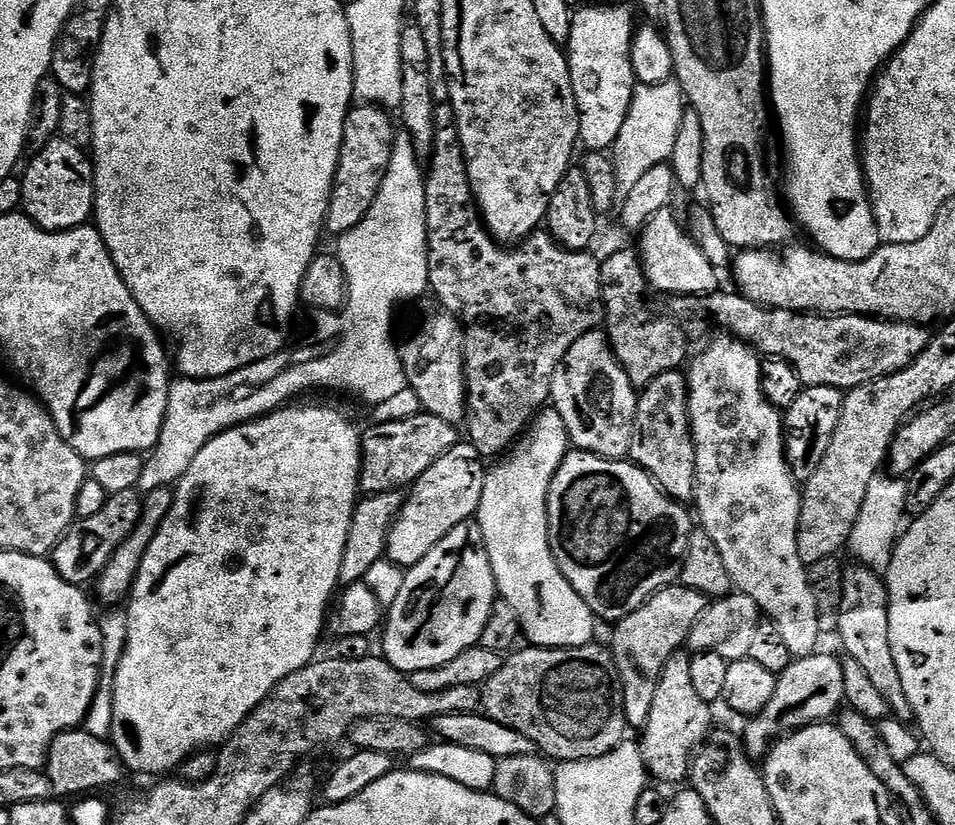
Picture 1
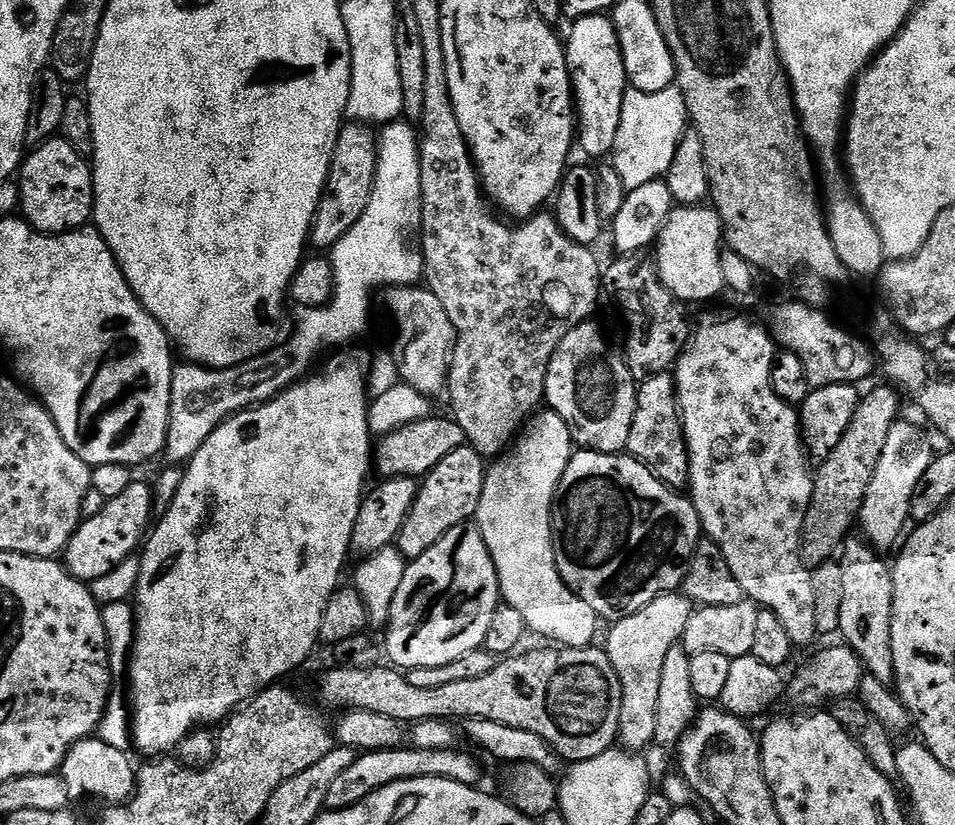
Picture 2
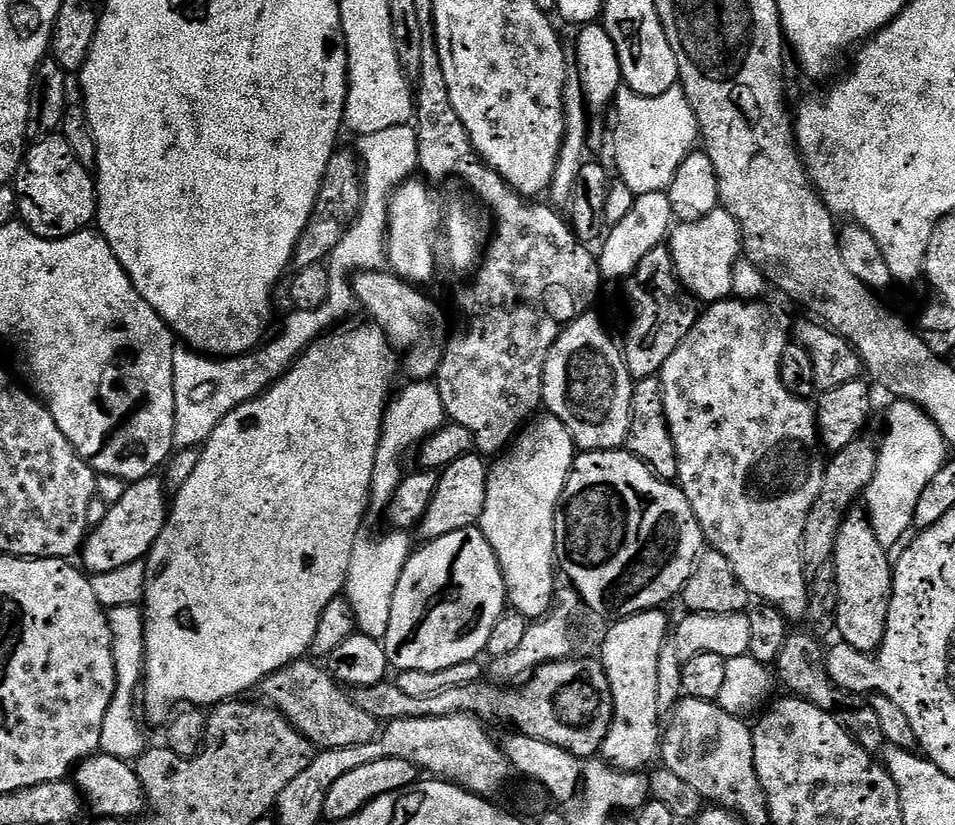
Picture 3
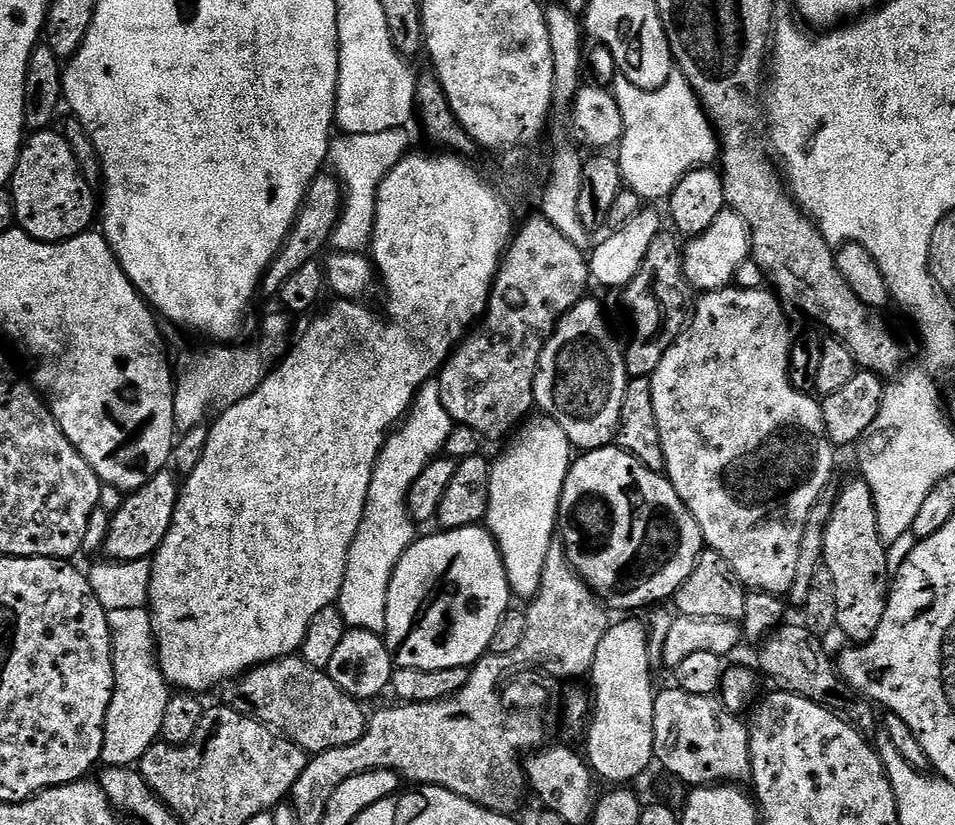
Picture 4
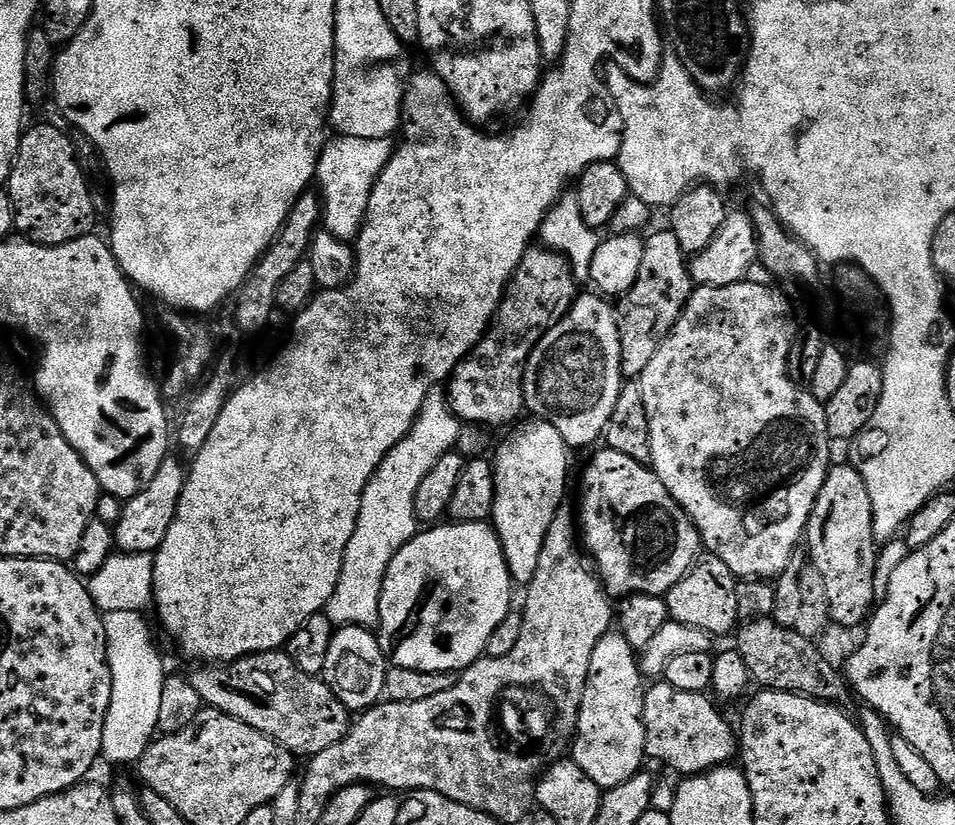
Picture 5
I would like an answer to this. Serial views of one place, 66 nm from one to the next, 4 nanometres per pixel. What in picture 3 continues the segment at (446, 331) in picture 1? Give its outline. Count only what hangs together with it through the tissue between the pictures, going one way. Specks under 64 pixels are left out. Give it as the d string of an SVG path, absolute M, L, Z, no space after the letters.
M391 270L357 272L351 277L352 294L359 307L369 312L371 323L386 334L397 353L403 354L402 368L408 371L407 379L432 380L442 355L442 340L428 329L428 324L440 324L444 316L440 308L417 285L403 280Z

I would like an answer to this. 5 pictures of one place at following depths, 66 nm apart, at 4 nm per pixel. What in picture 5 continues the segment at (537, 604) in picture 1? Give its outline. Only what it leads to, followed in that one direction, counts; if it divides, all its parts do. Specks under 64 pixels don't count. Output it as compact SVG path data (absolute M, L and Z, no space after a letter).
M539 418L529 421L529 424L521 423L513 427L501 444L499 441L494 452L496 497L491 523L500 537L508 572L513 581L521 586L527 585L534 578L546 530L550 530L550 522L562 506L563 500L560 499L563 498L564 487L568 484L570 455L570 449L564 443L562 434L558 434L558 430L550 426L550 422Z

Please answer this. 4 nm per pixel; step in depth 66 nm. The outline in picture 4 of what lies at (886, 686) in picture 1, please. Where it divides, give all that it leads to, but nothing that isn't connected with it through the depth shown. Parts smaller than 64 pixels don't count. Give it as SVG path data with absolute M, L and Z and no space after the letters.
M855 478L856 480L848 480L840 488L840 493L835 493L832 501L832 513L828 519L828 525L824 531L824 559L823 567L830 570L832 575L832 593L836 599L836 628L844 631L849 636L849 641L863 642L874 638L874 634L878 630L878 626L882 626L882 614L886 614L886 606L888 605L888 593L890 591L890 565L888 562L888 549L885 544L880 541L878 534L878 522L876 521L876 507L874 506L874 494L870 490L870 486L863 478Z

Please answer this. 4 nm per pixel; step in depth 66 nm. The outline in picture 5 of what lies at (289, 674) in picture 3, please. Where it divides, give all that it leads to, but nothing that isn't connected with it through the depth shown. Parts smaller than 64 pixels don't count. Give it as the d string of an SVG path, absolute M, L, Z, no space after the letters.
M287 651L259 652L230 660L227 664L204 662L193 668L196 669L190 673L190 681L207 707L217 708L222 714L230 714L230 718L238 718L238 722L246 722L246 726L254 726L254 730L266 734L266 738L297 758L322 754L322 750L330 750L334 742L342 742L346 738L350 727L348 708L335 697L323 678L306 674L290 659Z

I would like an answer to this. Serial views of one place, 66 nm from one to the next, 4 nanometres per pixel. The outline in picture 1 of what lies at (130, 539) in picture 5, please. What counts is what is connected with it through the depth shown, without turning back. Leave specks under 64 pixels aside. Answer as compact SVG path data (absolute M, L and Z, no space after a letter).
M136 488L111 493L98 514L77 519L62 538L62 542L58 542L50 557L52 565L62 578L66 578L66 582L81 586L91 585L110 562L118 546L122 546L122 542L130 538L143 513L144 496Z

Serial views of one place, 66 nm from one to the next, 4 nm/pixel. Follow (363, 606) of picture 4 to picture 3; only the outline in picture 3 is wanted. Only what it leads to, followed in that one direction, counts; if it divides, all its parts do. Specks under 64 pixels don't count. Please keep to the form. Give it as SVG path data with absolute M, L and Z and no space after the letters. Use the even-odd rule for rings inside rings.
M413 380L405 383L405 388L395 393L384 410L384 421L378 438L378 450L374 454L374 474L372 475L372 495L370 508L373 513L383 513L394 498L394 490L406 475L404 459L408 451L419 449L428 437L444 427L446 417L442 406L442 394L438 394L432 380ZM388 530L385 536L362 534L356 540L342 595L354 610L357 633L381 642L386 638L386 630L390 630L394 590L398 590L398 578L402 578L402 570L414 551L414 543L408 536L411 535L404 530Z

